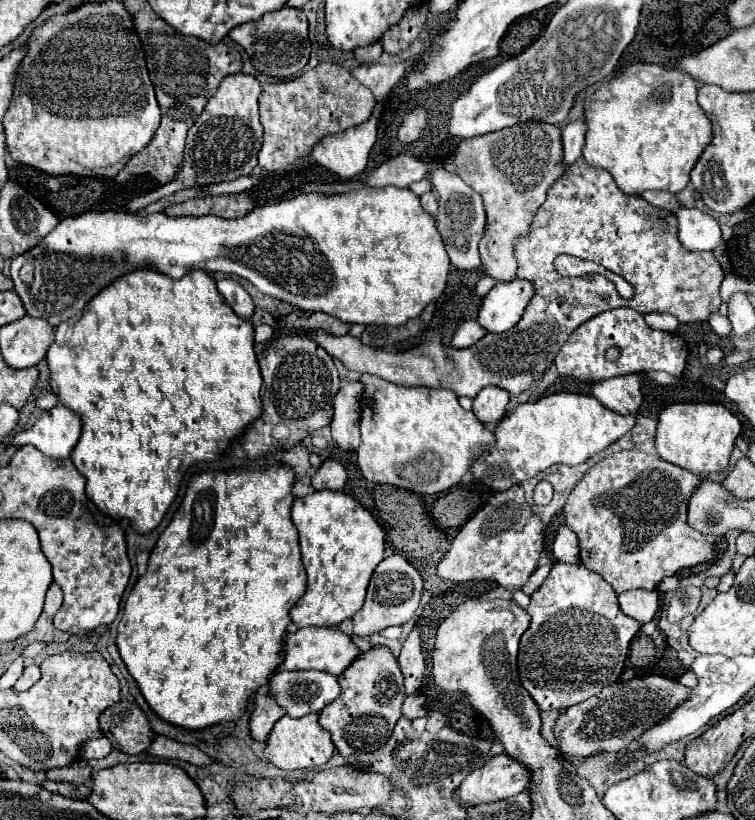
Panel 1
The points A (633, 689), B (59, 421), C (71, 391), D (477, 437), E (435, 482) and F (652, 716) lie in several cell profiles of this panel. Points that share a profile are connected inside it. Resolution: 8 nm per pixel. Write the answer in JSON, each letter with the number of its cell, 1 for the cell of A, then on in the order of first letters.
{"A":1,"B":2,"C":3,"D":4,"E":4,"F":1}

